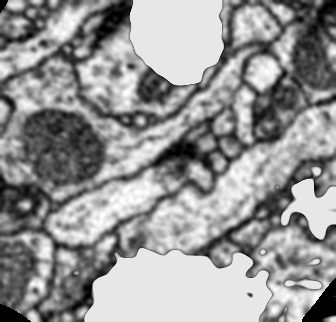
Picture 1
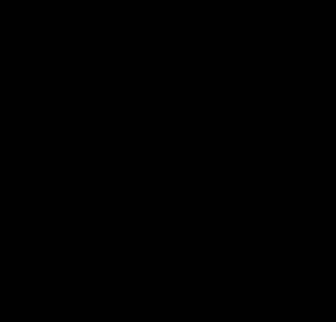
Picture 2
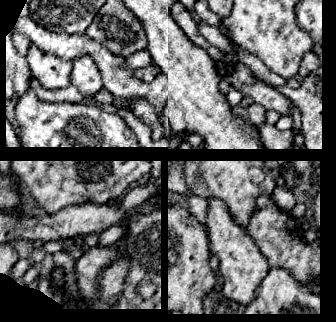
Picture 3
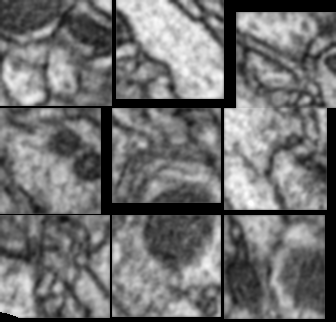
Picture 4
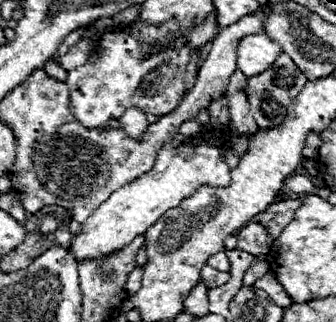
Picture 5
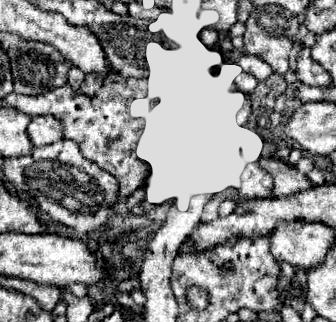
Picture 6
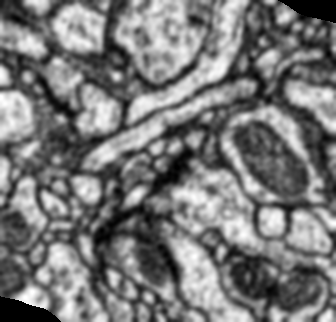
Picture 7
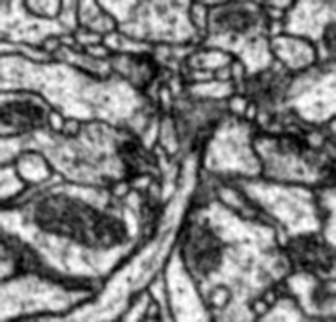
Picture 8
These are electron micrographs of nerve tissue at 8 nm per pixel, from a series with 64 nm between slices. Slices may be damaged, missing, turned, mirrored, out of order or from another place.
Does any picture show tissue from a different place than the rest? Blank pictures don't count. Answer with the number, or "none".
none

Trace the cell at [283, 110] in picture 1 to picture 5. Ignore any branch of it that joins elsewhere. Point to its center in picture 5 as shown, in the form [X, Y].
[268, 96]

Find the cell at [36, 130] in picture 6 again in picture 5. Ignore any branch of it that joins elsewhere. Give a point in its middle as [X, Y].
[253, 54]

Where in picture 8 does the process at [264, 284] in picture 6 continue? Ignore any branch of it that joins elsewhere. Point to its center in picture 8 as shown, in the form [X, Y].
[222, 247]

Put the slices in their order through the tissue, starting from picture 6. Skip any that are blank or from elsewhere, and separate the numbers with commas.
6, 7, 8, 3, 4, 1, 5

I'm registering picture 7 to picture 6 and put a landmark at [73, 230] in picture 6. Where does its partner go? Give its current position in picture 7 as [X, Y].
[281, 117]

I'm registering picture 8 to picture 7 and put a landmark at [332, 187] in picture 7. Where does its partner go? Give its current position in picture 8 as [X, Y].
[6, 230]

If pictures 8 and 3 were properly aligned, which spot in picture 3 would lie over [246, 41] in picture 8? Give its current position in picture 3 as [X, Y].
[317, 113]

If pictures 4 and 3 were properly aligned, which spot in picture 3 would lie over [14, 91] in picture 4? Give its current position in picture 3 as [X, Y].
[37, 71]

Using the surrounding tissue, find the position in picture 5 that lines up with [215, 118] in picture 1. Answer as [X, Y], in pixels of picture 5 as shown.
[214, 111]

